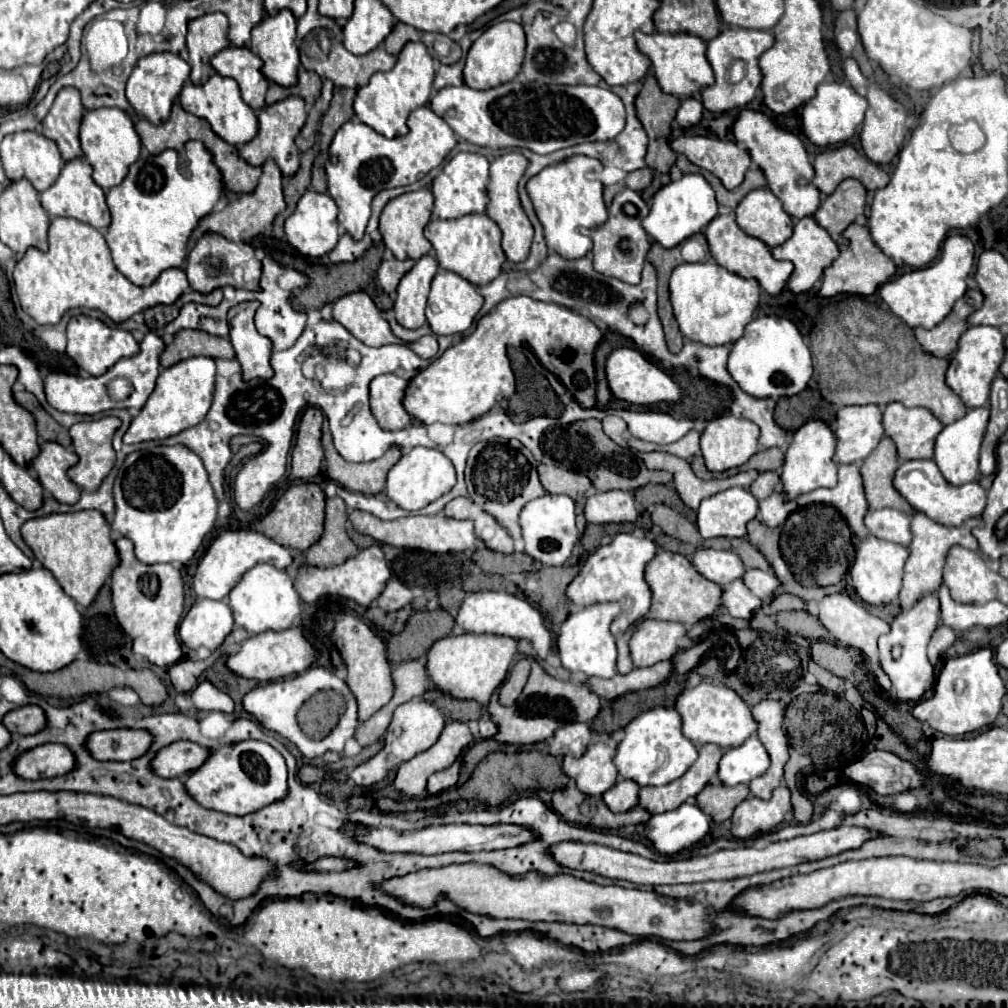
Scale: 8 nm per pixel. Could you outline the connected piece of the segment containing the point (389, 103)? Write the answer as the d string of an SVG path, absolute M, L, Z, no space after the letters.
M419 41L407 43L407 47L403 47L403 51L397 55L397 63L389 73L387 71L375 73L369 79L369 83L357 91L355 105L353 105L355 115L359 117L359 121L369 125L373 131L377 131L383 137L393 139L393 137L405 135L409 131L405 125L409 113L429 103L431 89L433 89L433 77L435 77L433 59L427 53L425 45Z

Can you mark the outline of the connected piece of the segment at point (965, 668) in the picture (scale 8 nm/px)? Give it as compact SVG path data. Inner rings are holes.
M979 649L975 653L969 653L969 655L963 655L957 659L955 657L949 659L937 677L933 697L919 701L911 713L919 721L927 721L935 731L957 737L957 735L965 735L965 733L989 727L1001 711L1001 699L1005 693L1007 693L1005 683L1001 681L999 673L997 673L997 663L993 659L993 651ZM955 679L965 681L963 691L955 689Z

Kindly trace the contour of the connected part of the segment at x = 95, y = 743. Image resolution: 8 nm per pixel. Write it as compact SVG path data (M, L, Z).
M141 729L95 731L87 737L85 747L97 761L131 761L143 755L151 745L151 735Z

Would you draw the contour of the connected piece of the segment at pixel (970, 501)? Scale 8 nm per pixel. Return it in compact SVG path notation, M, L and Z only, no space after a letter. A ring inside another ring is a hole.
M927 459L901 463L895 471L893 485L915 511L925 513L929 519L933 519L935 523L941 523L945 527L959 527L969 517L979 517L987 505L987 493L977 481L965 483L961 487L953 487L943 479L935 461L927 461Z

